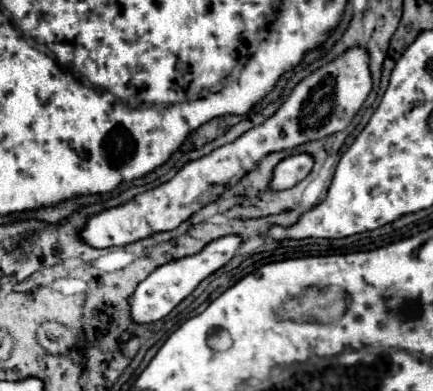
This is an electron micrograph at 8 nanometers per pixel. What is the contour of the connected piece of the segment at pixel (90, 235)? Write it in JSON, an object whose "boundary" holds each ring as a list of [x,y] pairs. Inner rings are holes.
{"boundary":[[[349,47],[345,55],[339,55],[331,63],[319,67],[309,77],[305,77],[267,121],[245,131],[233,143],[227,143],[201,159],[185,163],[171,181],[149,189],[123,205],[91,215],[79,231],[79,239],[89,247],[107,249],[135,243],[153,233],[179,227],[195,211],[215,201],[227,187],[237,183],[267,153],[293,149],[301,143],[323,139],[331,133],[343,131],[365,103],[371,87],[373,83],[369,71],[369,55],[365,55],[363,47]]]}

